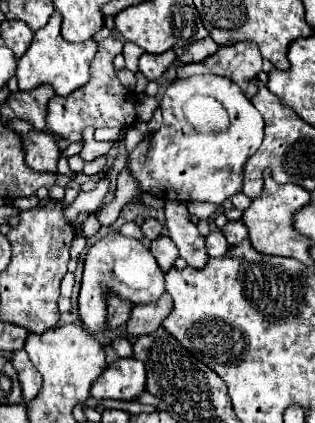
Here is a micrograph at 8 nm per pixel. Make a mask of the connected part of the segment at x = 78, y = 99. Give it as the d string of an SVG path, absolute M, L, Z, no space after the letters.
M105 38L103 42L99 42L99 50L95 54L93 66L91 66L91 80L75 90L71 96L61 98L61 96L53 96L49 100L49 112L47 112L47 130L69 140L69 142L81 142L83 140L83 130L87 126L93 128L131 128L137 120L135 114L135 102L129 98L129 90L119 82L117 72L113 68L113 58L117 54L121 54L123 50L123 42L117 38Z

